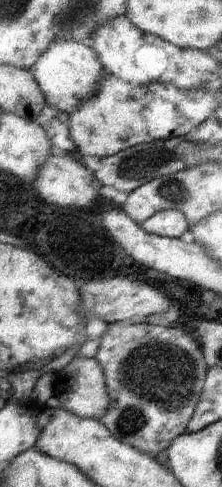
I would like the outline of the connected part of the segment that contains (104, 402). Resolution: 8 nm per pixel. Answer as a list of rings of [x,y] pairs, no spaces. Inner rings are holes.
[[[75,357],[55,374],[55,396],[63,409],[81,418],[101,419],[109,408],[109,393],[101,365],[95,358]]]

